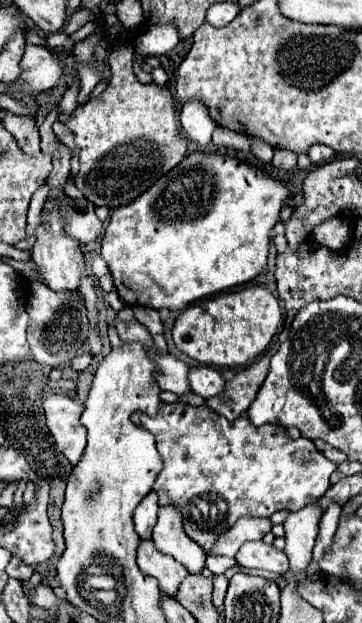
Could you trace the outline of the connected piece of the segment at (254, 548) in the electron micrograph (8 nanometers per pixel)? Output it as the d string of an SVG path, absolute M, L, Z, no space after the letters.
M252 540L242 544L242 548L236 554L236 560L244 568L256 568L256 570L268 570L274 574L284 574L288 570L286 554L272 544L266 544L262 540Z

